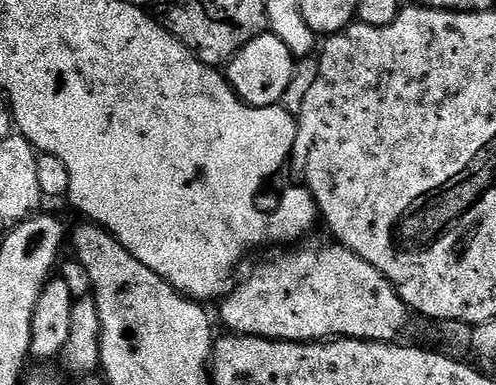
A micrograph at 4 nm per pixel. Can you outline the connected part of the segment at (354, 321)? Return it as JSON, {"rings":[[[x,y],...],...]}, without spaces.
{"rings":[[[332,243],[333,245],[309,245],[302,244],[300,247],[289,247],[284,251],[277,251],[274,257],[269,257],[266,261],[261,261],[249,273],[246,281],[238,280],[233,288],[229,290],[227,296],[220,302],[221,305],[221,321],[226,325],[230,334],[239,337],[266,337],[272,341],[331,341],[334,339],[344,339],[347,341],[383,341],[393,343],[398,340],[397,337],[409,325],[409,317],[411,318],[411,310],[409,306],[403,303],[403,299],[393,289],[393,285],[383,276],[375,267],[371,267],[371,263],[367,263],[363,259],[359,259],[359,255],[355,255],[350,249],[345,248],[340,243]]]}

